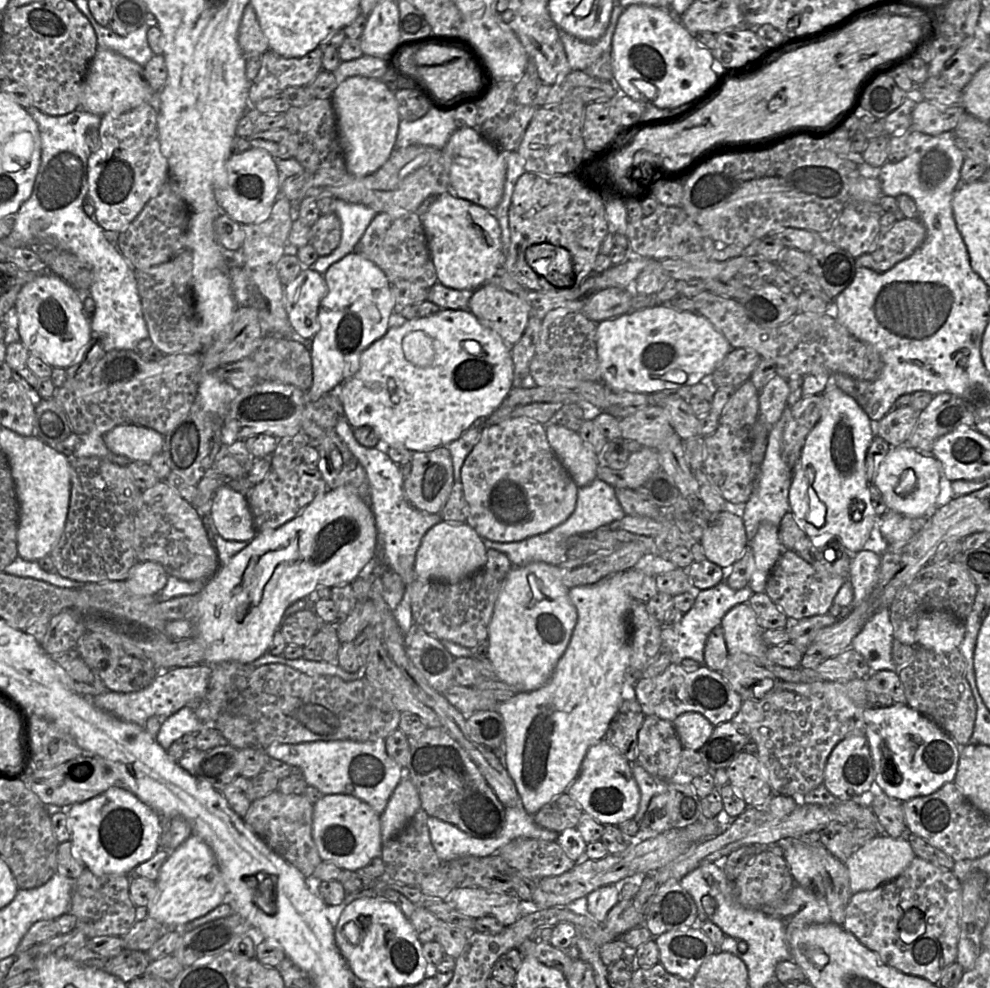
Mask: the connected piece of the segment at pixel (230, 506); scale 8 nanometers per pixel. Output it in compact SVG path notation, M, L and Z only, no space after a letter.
M221 485L210 506L210 518L216 532L225 540L250 541L256 535L246 496Z

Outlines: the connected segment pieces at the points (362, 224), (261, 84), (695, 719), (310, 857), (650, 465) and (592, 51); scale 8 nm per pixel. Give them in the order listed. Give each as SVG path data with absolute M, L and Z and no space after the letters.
M336 200L335 213L341 221L341 240L338 247L327 256L319 256L310 267L322 275L335 262L353 252L356 244L365 233L367 227L378 214L375 210L362 204Z
M315 48L297 58L286 58L268 49L261 55L260 70L249 85L249 104L275 96L288 87L307 86L322 70L323 50Z
M685 712L672 722L683 748L698 751L710 737L714 726L700 713Z
M277 790L253 801L244 817L247 826L268 847L306 878L322 862L312 839L313 804L303 794L287 795Z
M643 446L639 451L630 454L626 465L621 469L611 469L599 464L597 478L613 488L635 490L659 469L661 464L657 450Z
M615 2L605 34L594 42L580 40L565 31L559 30L559 36L572 71L585 71L606 51L611 49L613 34L623 10L624 8Z

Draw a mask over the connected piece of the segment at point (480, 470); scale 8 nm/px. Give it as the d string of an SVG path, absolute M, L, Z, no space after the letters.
M515 417L484 427L478 443L461 468L461 484L467 503L466 522L481 538L515 542L547 532L564 522L574 511L578 486L551 449L545 426L528 417Z

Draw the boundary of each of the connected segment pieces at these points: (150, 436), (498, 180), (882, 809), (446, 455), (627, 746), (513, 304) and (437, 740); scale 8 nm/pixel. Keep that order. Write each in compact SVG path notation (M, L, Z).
M120 425L103 435L107 448L132 461L148 462L151 457L163 451L164 435L140 425Z
M457 128L443 148L450 170L451 191L488 210L495 210L500 203L506 181L505 154L487 141L477 128Z
M878 790L873 795L870 808L883 826L886 835L893 838L907 837L902 802Z
M445 446L416 451L411 461L412 469L403 484L407 500L421 511L439 514L454 484L450 451Z
M623 699L605 734L604 739L629 763L636 762L638 732L644 719L636 699Z
M483 284L473 290L469 310L482 325L498 333L509 346L521 338L530 317L530 306L524 299L493 284Z
M442 727L427 728L419 735L407 736L407 740L410 748L410 762L404 768L404 777L408 777L416 787L421 809L428 816L450 823L472 837L479 839L496 837L505 825L505 807L467 752Z

